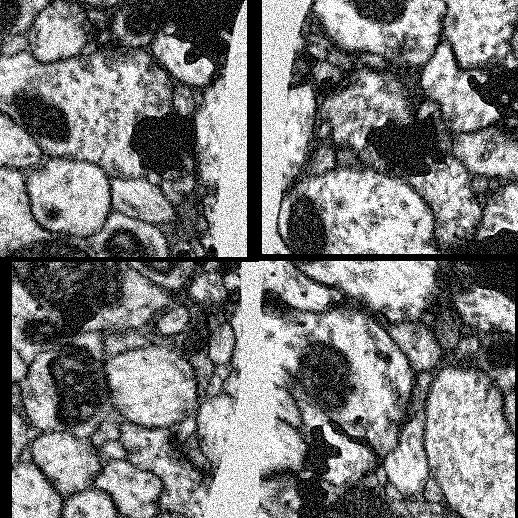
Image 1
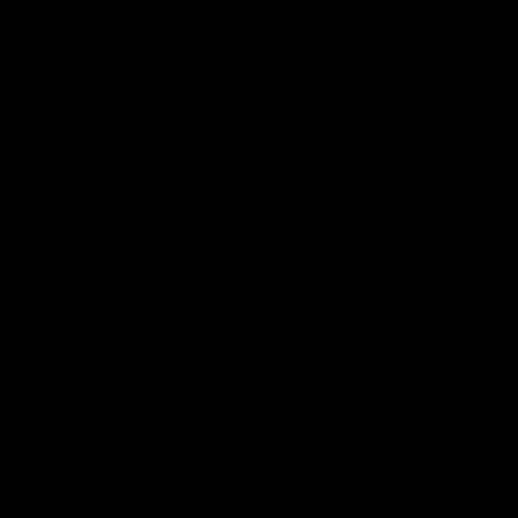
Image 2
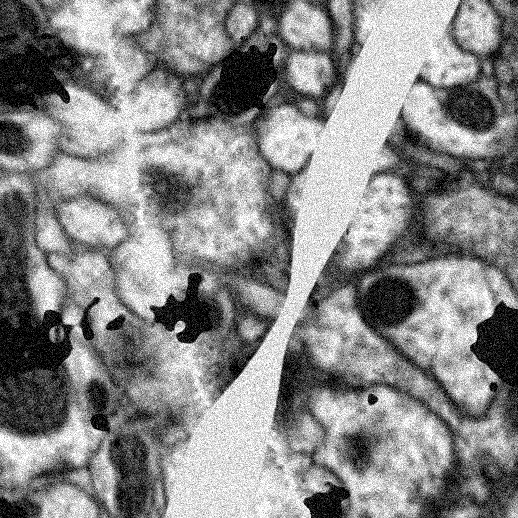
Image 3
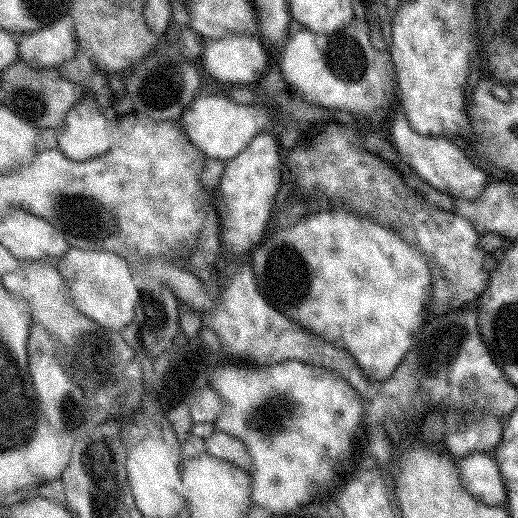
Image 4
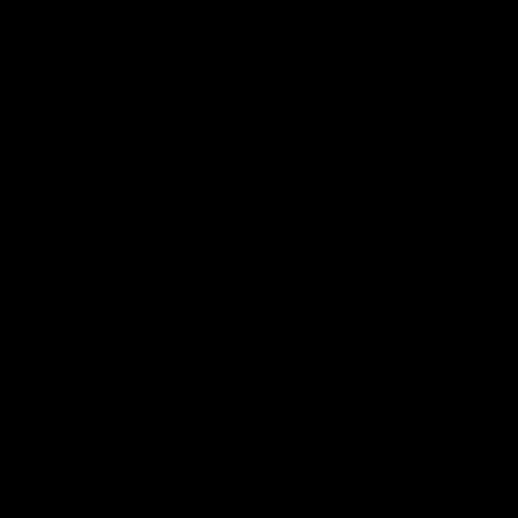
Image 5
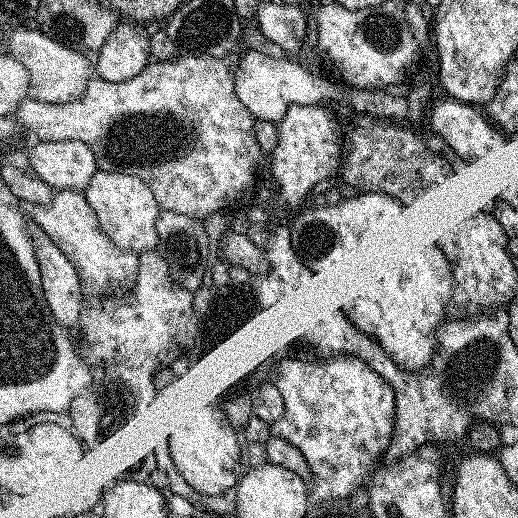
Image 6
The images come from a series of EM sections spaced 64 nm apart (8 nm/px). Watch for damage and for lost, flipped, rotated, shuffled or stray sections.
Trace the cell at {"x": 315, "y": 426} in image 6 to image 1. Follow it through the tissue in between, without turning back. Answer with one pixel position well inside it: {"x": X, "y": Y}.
{"x": 361, "y": 394}

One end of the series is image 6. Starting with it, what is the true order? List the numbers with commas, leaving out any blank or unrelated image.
6, 3, 4, 1

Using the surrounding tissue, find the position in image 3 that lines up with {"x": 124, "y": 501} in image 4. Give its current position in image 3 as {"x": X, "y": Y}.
{"x": 154, "y": 499}

